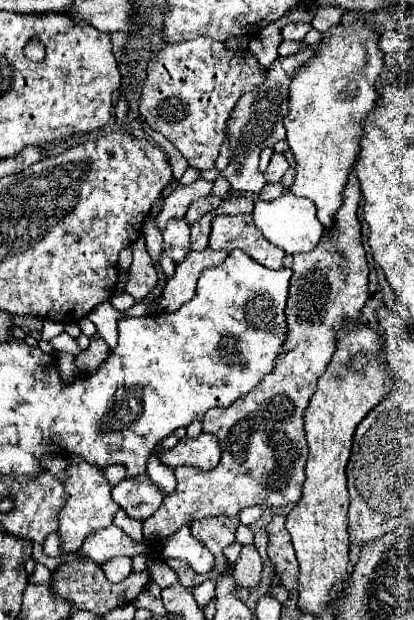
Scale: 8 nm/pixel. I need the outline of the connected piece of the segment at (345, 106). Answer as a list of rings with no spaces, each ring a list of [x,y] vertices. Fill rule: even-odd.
[[[356,24],[356,26],[348,26],[348,28],[346,28],[346,26],[334,26],[334,28],[330,28],[330,32],[328,32],[328,34],[322,38],[322,42],[318,44],[316,56],[310,60],[310,64],[306,64],[306,66],[298,72],[298,76],[294,76],[294,80],[292,80],[292,84],[290,84],[288,116],[284,118],[284,126],[286,126],[286,132],[288,132],[286,142],[288,142],[290,150],[292,150],[292,154],[294,154],[294,160],[296,160],[296,176],[294,176],[294,182],[292,182],[292,186],[290,186],[290,192],[292,192],[294,196],[310,198],[310,200],[316,204],[318,220],[322,222],[324,232],[330,232],[330,230],[334,228],[334,216],[336,216],[338,208],[342,206],[342,196],[336,196],[336,194],[338,194],[338,188],[342,188],[342,192],[344,192],[344,186],[346,186],[350,168],[352,168],[352,164],[354,164],[354,160],[356,160],[356,156],[358,156],[358,150],[360,150],[358,140],[360,140],[360,136],[362,136],[362,120],[372,112],[374,102],[376,102],[376,88],[374,88],[374,82],[376,82],[376,78],[378,78],[378,74],[380,74],[380,70],[382,70],[382,66],[384,66],[382,52],[378,50],[378,38],[380,38],[380,36],[378,36],[374,30],[370,30],[368,26],[364,26],[364,24]]]

